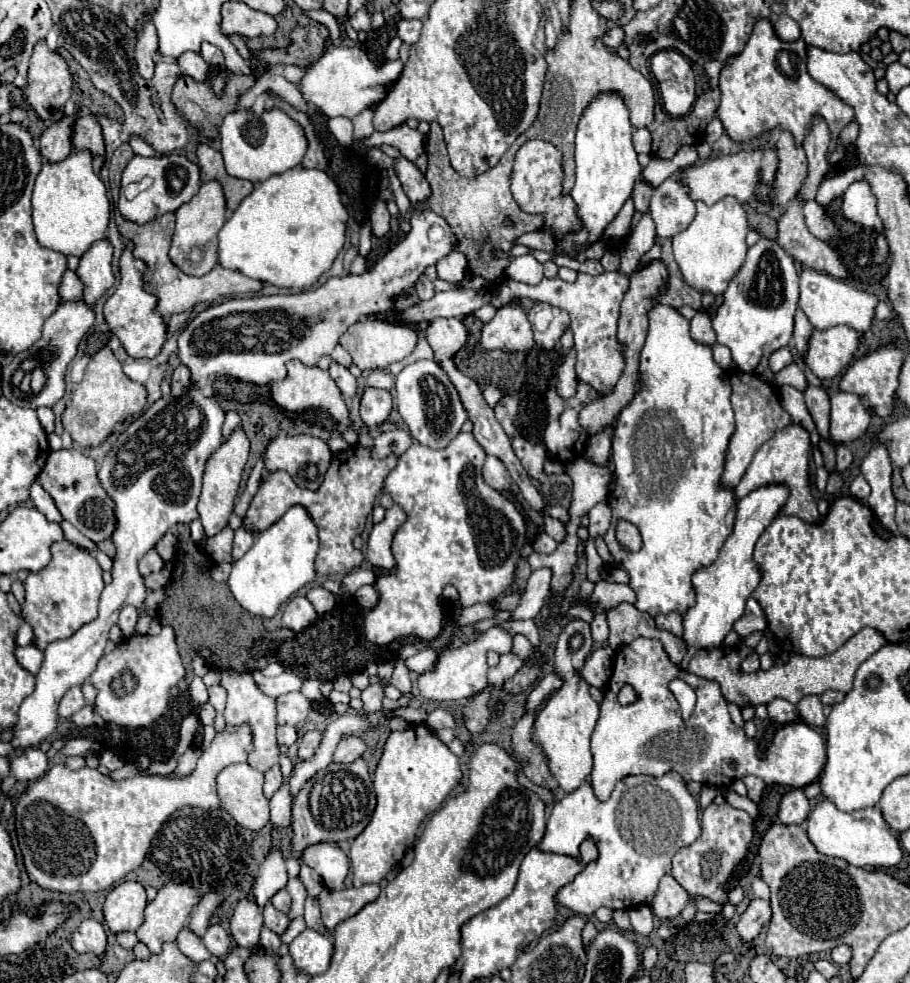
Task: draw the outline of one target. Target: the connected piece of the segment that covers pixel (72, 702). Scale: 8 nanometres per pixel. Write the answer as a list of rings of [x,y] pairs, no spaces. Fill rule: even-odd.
[[[74,686],[66,692],[66,696],[60,700],[60,706],[58,706],[58,716],[62,718],[70,718],[74,712],[78,712],[80,708],[84,706],[84,696],[82,696],[82,690],[80,686]]]

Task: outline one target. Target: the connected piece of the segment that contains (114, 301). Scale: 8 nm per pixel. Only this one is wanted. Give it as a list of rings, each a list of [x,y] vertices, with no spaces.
[[[126,246],[126,250],[120,256],[120,286],[104,304],[104,320],[108,322],[110,332],[120,338],[126,354],[132,358],[158,356],[166,340],[166,322],[156,312],[156,298],[142,288],[144,270],[146,270],[146,264],[132,256],[132,246]]]

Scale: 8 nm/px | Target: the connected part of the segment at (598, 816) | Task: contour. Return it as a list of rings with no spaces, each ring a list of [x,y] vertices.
[[[666,772],[662,778],[626,776],[616,784],[608,802],[600,802],[590,784],[584,782],[552,806],[546,820],[546,834],[536,848],[580,858],[580,844],[588,838],[596,842],[598,858],[586,864],[584,870],[556,894],[560,906],[580,916],[592,916],[602,906],[610,910],[628,910],[638,904],[650,906],[660,878],[670,872],[672,856],[698,836],[698,802],[690,796],[684,780],[676,772]]]

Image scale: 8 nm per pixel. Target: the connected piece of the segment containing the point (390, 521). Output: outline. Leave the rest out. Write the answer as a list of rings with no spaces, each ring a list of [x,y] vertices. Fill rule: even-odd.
[[[394,504],[390,510],[386,510],[386,518],[374,526],[368,540],[368,550],[366,550],[366,560],[374,568],[386,568],[386,570],[394,568],[394,556],[390,552],[392,536],[404,520],[406,520],[404,510],[398,504]]]

